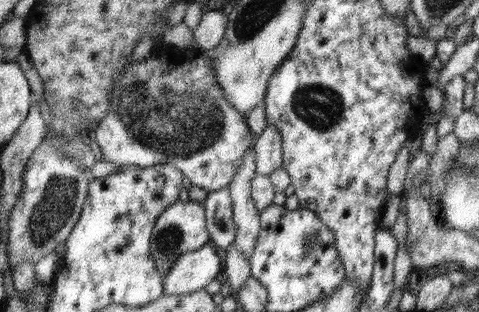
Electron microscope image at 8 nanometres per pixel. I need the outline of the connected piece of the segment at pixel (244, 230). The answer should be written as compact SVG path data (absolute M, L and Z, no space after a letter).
M252 143L252 146L246 150L241 165L238 166L237 173L235 173L235 176L233 177L233 182L227 187L232 196L233 220L236 228L233 245L237 247L238 251L241 251L244 254L244 257L248 259L248 262L250 262L258 236L260 235L260 230L262 229L260 211L255 206L251 196L251 179L257 174L255 167L254 143Z

